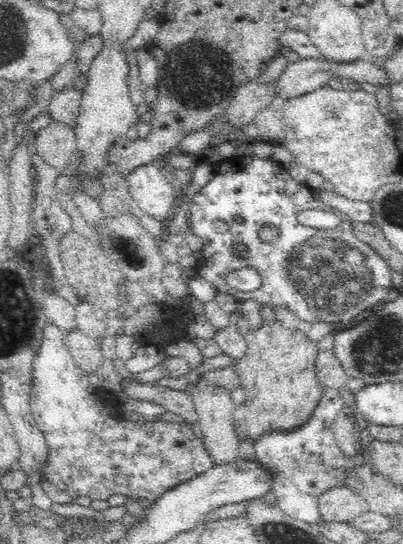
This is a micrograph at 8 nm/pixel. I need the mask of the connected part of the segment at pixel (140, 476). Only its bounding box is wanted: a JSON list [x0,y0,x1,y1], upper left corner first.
[30,323,214,503]

